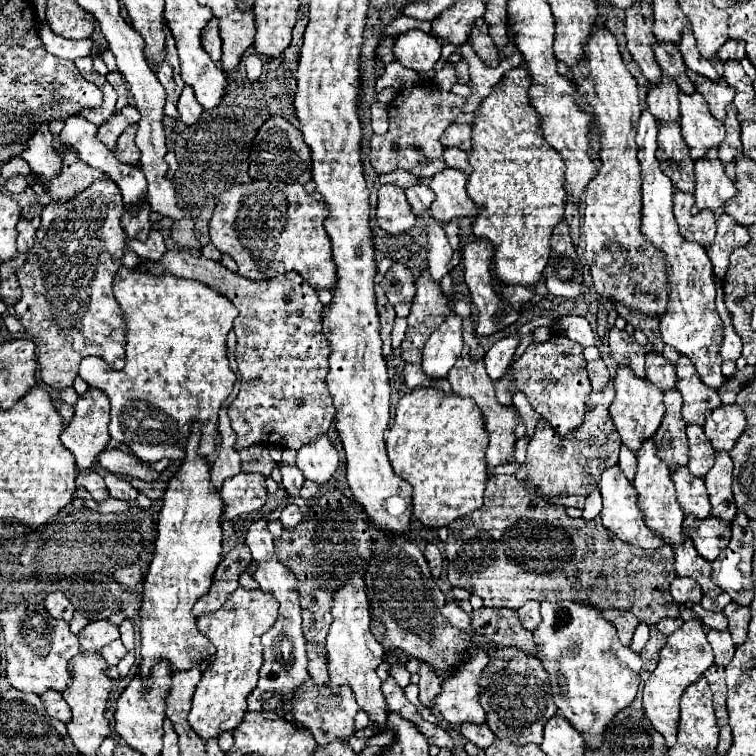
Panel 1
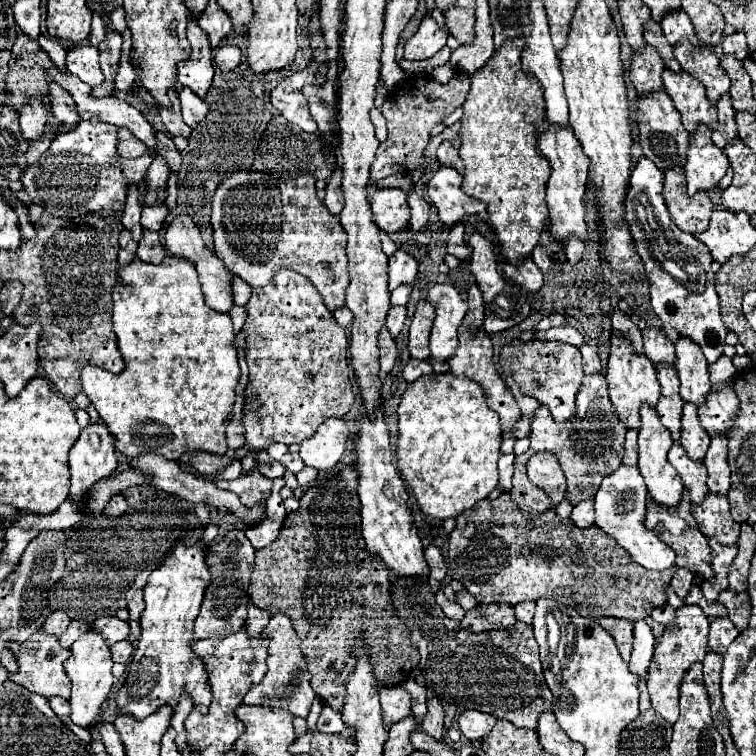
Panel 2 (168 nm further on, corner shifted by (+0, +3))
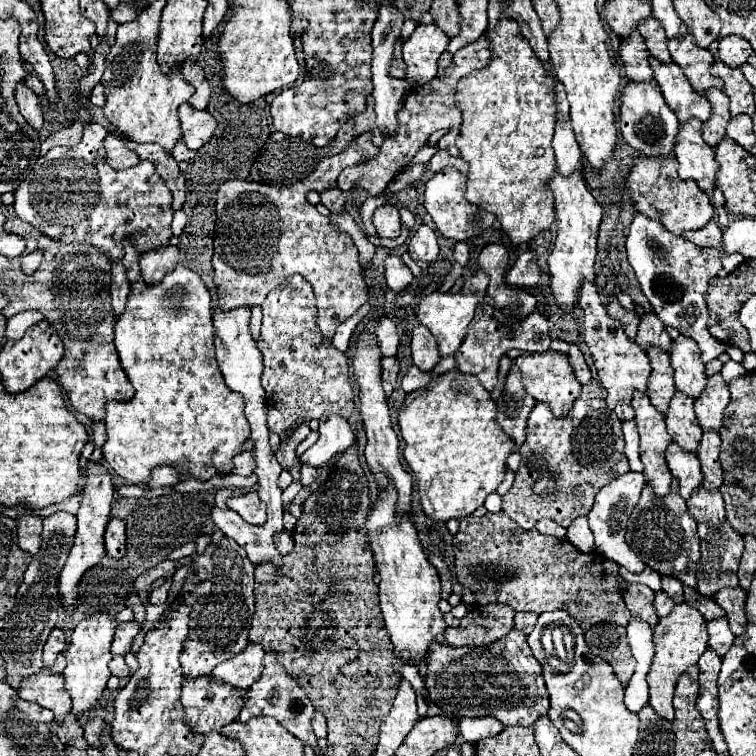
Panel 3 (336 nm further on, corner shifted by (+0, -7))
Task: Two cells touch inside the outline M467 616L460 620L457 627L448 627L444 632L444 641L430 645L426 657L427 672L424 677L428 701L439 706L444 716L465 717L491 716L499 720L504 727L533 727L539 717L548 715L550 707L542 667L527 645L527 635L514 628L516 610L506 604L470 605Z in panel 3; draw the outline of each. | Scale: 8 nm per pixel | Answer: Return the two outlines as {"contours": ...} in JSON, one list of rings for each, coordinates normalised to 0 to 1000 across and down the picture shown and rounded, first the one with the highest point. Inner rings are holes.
{"contours":[[[[643,799],[622,800],[618,815],[608,820],[604,829],[593,829],[587,836],[587,849],[601,857],[627,857],[639,853],[649,853],[651,849],[660,848],[680,831],[680,816],[683,807],[669,802],[669,799]]],[[[684,831],[649,853],[627,857],[601,857],[579,848],[569,853],[562,876],[566,927],[581,934],[587,947],[606,952],[649,947],[667,962],[705,962],[713,948],[725,946],[728,923],[717,882],[697,853],[697,840]]]]}

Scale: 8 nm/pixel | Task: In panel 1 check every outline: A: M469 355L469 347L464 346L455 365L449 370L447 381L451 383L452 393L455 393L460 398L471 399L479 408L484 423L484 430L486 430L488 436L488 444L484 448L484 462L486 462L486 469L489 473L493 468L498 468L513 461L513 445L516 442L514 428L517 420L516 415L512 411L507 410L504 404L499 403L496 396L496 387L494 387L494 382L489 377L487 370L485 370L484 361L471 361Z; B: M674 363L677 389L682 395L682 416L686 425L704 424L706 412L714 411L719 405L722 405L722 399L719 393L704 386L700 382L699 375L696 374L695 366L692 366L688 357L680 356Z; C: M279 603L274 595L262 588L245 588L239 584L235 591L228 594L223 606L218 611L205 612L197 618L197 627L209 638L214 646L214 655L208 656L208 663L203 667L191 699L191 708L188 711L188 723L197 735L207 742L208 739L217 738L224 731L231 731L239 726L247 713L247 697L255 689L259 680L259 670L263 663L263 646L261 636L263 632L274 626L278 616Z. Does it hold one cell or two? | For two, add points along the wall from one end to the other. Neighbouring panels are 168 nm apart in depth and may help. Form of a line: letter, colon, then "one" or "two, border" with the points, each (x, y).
A: one
B: one
C: one

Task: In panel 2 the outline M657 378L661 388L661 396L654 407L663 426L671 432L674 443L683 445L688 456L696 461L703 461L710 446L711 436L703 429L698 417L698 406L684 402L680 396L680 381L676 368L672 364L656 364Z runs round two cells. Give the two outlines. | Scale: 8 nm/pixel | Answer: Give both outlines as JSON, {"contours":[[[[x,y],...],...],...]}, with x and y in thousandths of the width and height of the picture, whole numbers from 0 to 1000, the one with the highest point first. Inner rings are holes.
{"contours":[[[[868,481],[874,524],[865,538],[877,563],[888,571],[892,586],[899,587],[901,550],[905,530],[899,524],[899,504],[889,481]]],[[[905,532],[901,550],[899,587],[910,603],[921,610],[930,610],[939,590],[940,577],[930,567],[923,552],[923,537]]]]}

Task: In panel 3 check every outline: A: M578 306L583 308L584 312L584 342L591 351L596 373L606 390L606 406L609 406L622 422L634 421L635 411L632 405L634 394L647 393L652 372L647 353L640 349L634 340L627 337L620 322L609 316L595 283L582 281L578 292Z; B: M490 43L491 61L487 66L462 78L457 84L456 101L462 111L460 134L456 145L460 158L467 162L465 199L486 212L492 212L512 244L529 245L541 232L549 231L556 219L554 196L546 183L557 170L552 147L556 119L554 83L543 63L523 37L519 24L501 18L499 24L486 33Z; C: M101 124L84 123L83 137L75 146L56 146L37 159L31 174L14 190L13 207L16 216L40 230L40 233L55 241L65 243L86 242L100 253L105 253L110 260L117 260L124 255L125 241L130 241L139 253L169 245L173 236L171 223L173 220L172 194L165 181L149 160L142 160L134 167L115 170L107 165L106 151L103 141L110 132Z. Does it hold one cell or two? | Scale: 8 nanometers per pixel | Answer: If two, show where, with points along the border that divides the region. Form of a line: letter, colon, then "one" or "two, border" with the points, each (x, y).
A: one
B: one
C: one

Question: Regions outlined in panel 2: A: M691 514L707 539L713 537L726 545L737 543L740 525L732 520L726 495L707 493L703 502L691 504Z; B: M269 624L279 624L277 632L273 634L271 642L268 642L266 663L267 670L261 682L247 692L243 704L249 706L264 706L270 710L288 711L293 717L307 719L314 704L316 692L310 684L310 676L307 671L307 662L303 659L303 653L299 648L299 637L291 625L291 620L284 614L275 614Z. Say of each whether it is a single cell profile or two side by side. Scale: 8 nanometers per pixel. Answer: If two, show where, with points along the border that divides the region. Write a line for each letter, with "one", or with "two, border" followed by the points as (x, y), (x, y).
A: one
B: one

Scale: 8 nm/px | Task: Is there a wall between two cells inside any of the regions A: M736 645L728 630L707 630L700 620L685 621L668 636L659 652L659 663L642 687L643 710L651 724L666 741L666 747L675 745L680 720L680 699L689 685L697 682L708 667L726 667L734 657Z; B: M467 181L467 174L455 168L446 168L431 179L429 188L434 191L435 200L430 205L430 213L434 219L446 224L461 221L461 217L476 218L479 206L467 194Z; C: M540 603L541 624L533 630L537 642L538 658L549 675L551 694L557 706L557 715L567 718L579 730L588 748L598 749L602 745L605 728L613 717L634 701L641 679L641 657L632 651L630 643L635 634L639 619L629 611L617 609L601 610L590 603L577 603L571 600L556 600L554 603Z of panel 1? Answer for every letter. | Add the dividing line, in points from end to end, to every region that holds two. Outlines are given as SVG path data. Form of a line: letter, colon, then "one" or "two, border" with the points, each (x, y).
A: two, border (707, 630), (705, 636), (710, 644), (714, 663)
B: one
C: two, border (602, 610), (602, 614), (614, 625), (618, 638), (625, 645), (629, 646)

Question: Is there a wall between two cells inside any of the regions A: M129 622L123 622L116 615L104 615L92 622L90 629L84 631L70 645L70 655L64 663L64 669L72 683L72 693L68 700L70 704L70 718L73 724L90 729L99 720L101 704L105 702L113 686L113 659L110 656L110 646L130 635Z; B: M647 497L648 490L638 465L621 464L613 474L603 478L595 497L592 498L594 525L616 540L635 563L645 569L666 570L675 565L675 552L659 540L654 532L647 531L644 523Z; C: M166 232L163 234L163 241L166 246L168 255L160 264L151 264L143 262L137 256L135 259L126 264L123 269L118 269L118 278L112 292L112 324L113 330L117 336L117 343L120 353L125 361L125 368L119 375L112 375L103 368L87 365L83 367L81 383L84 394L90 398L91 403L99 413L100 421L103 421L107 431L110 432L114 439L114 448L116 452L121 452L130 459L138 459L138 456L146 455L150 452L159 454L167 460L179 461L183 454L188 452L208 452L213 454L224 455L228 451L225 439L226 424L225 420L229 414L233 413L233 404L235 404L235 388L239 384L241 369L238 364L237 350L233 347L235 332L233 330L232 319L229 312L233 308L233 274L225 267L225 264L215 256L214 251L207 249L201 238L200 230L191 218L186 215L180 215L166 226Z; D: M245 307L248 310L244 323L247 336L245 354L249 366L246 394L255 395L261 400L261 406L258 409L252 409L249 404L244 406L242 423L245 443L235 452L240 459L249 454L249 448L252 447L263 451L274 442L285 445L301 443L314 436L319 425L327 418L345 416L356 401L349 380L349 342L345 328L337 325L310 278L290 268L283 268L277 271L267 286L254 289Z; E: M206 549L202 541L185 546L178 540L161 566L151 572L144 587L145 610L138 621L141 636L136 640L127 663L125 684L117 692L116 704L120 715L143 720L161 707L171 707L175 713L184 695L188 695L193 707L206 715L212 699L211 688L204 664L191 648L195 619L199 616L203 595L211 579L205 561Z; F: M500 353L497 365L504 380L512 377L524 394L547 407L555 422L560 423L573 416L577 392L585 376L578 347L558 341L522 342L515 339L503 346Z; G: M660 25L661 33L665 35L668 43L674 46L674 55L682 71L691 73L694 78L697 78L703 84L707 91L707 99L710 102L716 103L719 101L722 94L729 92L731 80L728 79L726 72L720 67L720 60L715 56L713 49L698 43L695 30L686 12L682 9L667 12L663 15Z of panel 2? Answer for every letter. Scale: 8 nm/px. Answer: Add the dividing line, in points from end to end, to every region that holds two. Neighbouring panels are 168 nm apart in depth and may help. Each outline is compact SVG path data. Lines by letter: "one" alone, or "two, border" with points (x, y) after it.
A: two, border (90, 629), (100, 633), (106, 639), (109, 647)
B: one
C: two, border (168, 254), (182, 256), (191, 262), (198, 274), (204, 301), (213, 309), (228, 315)
D: one
E: one
F: one
G: two, border (698, 44), (696, 45), (688, 39), (681, 39), (674, 46)

